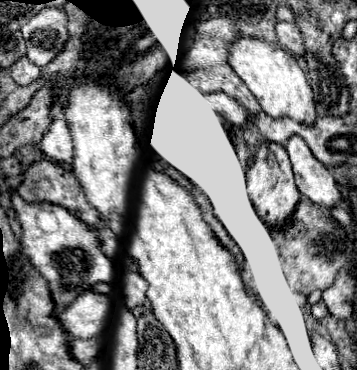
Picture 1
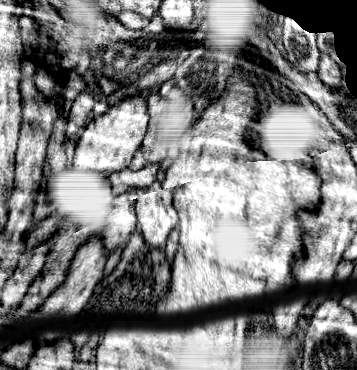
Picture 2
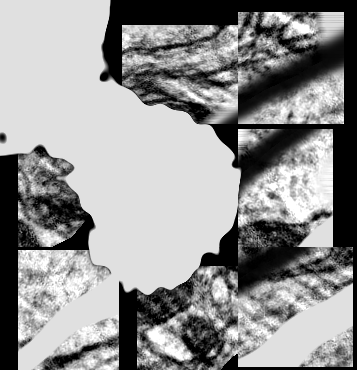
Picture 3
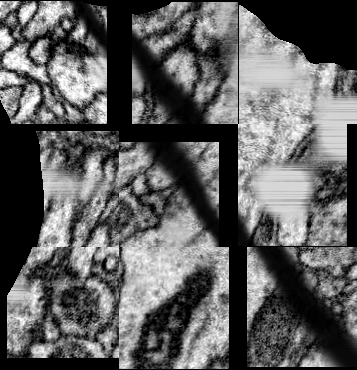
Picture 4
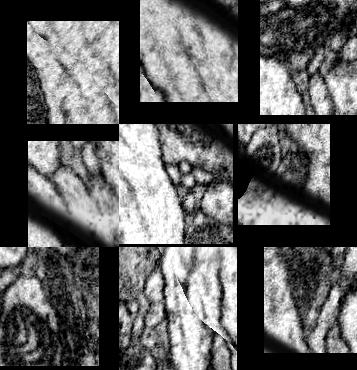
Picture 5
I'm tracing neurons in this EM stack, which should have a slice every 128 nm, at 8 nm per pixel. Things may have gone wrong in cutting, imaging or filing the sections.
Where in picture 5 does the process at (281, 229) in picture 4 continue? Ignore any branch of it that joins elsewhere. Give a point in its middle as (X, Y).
(178, 258)

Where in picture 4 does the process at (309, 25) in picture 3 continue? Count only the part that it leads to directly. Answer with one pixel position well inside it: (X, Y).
(99, 114)

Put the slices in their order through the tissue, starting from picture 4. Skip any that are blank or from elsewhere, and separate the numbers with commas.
4, 3, 5, 2, 1

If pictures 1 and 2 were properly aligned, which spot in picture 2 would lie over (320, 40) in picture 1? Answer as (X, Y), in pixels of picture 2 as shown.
(61, 99)

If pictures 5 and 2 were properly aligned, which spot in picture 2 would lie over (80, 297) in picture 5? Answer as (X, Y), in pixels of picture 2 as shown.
(280, 335)

